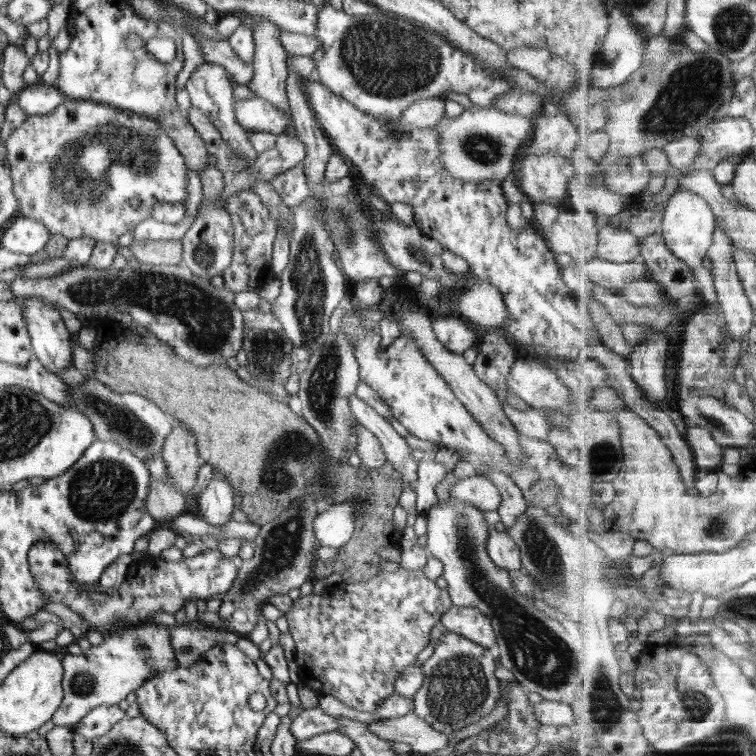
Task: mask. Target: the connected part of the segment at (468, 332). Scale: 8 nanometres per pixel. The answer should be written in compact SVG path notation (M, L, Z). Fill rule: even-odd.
M451 314L432 322L432 331L436 339L456 354L462 355L468 348L479 345L474 330L468 327L466 320Z

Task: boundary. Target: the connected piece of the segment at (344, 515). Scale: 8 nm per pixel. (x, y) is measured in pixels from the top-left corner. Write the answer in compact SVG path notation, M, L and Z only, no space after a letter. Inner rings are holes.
M355 498L354 502L334 502L316 515L314 537L318 544L339 549L350 541L356 522L354 503Z

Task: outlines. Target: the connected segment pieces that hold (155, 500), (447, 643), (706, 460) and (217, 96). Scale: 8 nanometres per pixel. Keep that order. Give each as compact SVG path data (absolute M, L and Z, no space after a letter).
M151 478L146 508L156 524L170 527L171 521L184 514L187 502L174 486Z
M445 632L435 646L433 654L421 666L424 673L422 687L413 696L413 712L418 718L426 721L434 730L449 733L461 730L469 724L476 724L480 718L489 714L501 698L501 681L496 678L496 661L487 648L468 640L455 632Z
M700 426L688 428L685 437L691 442L697 464L702 469L714 471L714 466L722 466L726 458L726 447L720 444L710 430Z
M213 63L200 64L188 78L185 88L188 90L191 104L197 106L206 116L212 118L215 127L221 132L222 138L230 143L230 146L241 156L246 157L247 166L251 164L258 156L252 143L248 140L247 130L240 126L235 117L235 105L232 100L232 91L234 82L231 80L228 71L223 66Z

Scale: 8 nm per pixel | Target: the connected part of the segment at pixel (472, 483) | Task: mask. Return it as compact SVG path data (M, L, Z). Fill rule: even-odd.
M484 475L459 478L448 488L448 492L449 496L467 502L481 511L497 510L501 503L501 494L496 485Z

